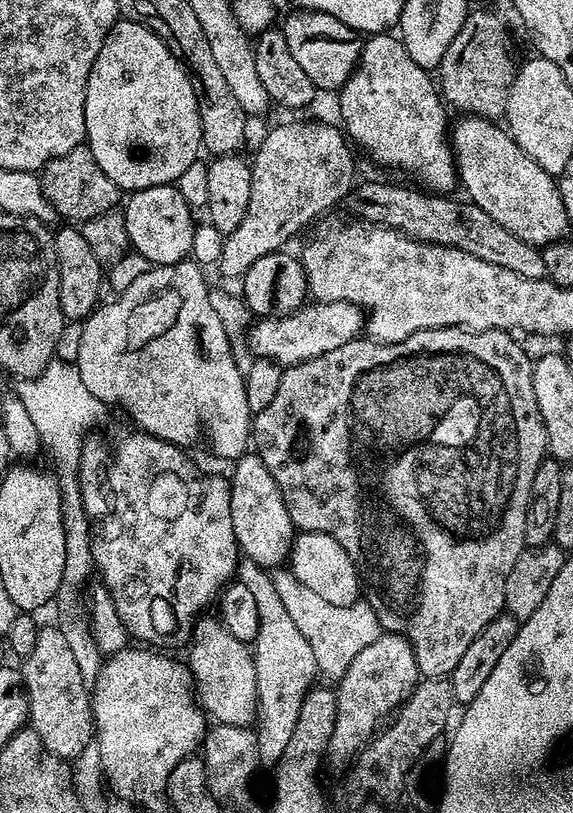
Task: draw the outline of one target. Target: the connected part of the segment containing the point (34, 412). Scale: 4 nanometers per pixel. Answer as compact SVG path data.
M54 358L38 374L29 380L16 380L14 391L22 398L22 406L30 413L30 419L38 429L41 445L52 458L51 467L60 481L60 497L62 498L62 518L66 534L66 570L62 570L62 586L60 587L59 603L72 604L80 596L80 587L89 583L88 575L93 575L92 562L92 528L90 517L84 508L82 485L80 483L80 458L85 451L84 435L95 424L104 420L106 405L82 382L82 374L78 374L75 363L68 364L61 358Z

